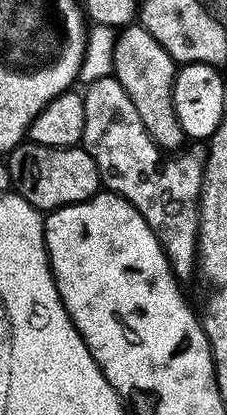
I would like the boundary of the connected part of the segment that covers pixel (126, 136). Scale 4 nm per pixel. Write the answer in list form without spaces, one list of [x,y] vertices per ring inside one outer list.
[[[110,76],[101,78],[98,82],[91,84],[85,90],[86,98],[86,122],[84,123],[84,139],[81,148],[85,149],[88,155],[96,163],[100,171],[100,179],[103,186],[109,192],[122,197],[148,223],[148,227],[158,236],[164,251],[168,255],[170,265],[178,276],[179,282],[186,283],[186,280],[195,276],[198,268],[198,228],[200,227],[200,187],[202,186],[202,172],[204,171],[205,156],[198,155],[194,165],[187,169],[173,169],[170,165],[162,162],[164,150],[148,135],[144,127],[144,119],[140,119],[132,99],[128,99],[128,91],[118,82],[117,77]]]

